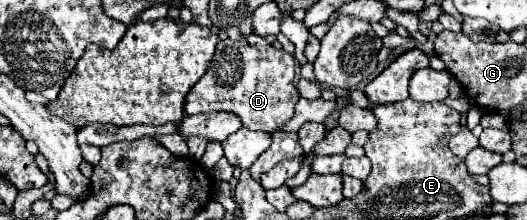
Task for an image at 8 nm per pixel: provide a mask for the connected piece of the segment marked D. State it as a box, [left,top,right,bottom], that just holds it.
[184,33,300,133]

